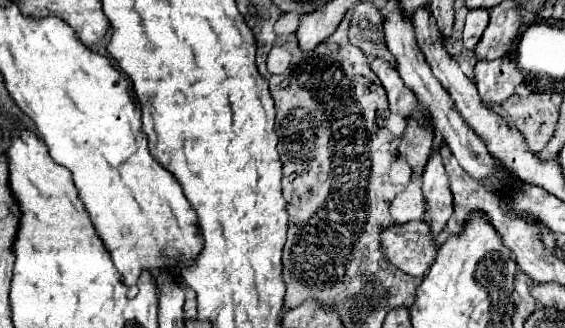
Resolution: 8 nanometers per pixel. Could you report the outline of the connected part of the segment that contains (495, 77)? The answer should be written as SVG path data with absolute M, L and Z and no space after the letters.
M498 58L492 62L480 60L474 68L474 76L478 94L486 106L502 104L514 94L516 86L524 82L520 68L508 58Z

